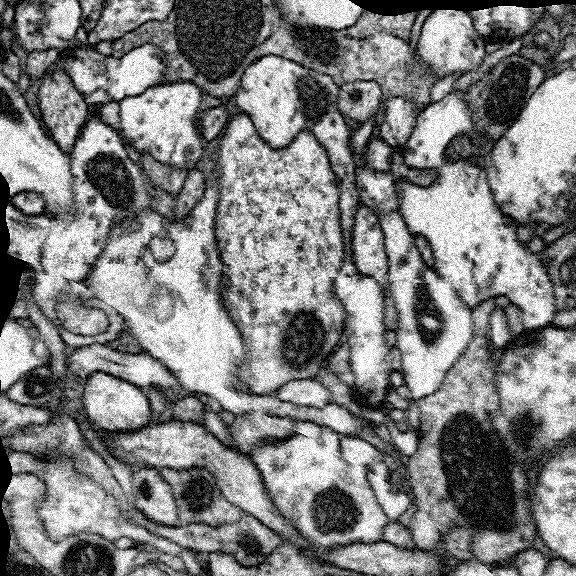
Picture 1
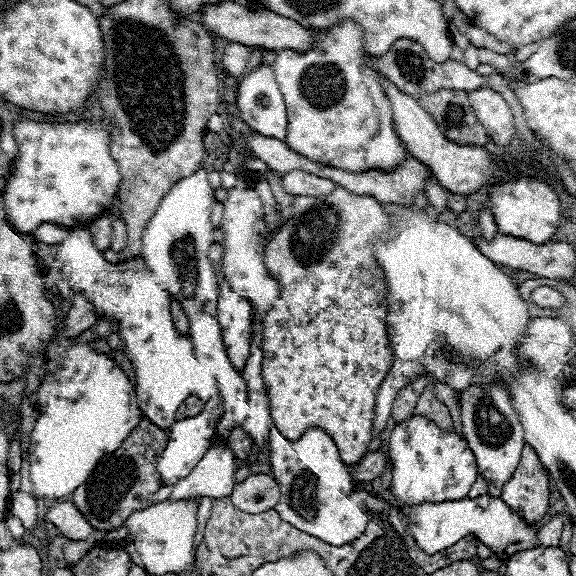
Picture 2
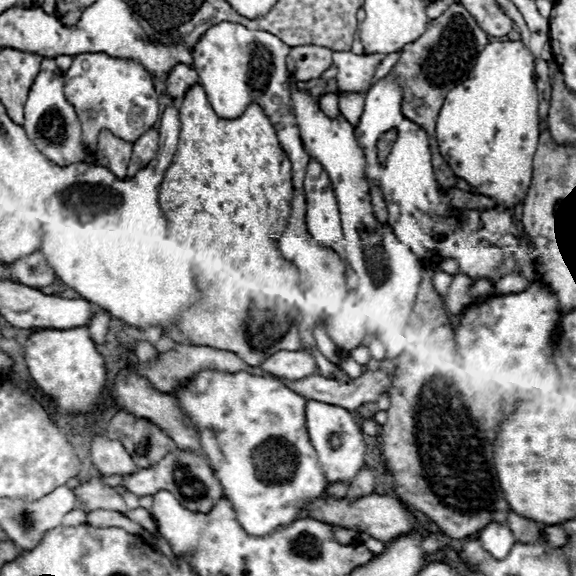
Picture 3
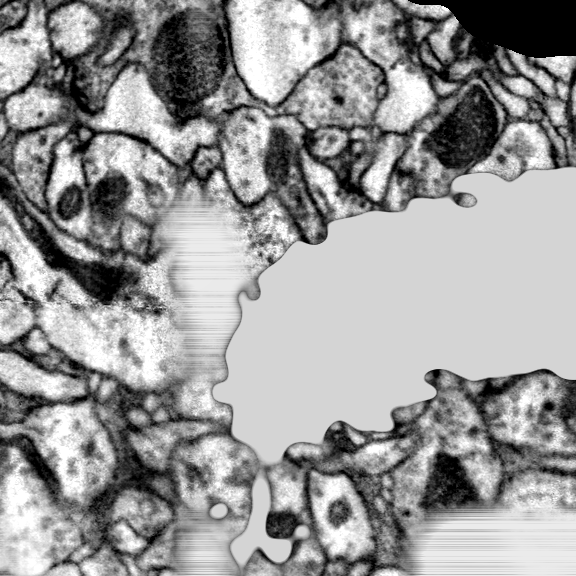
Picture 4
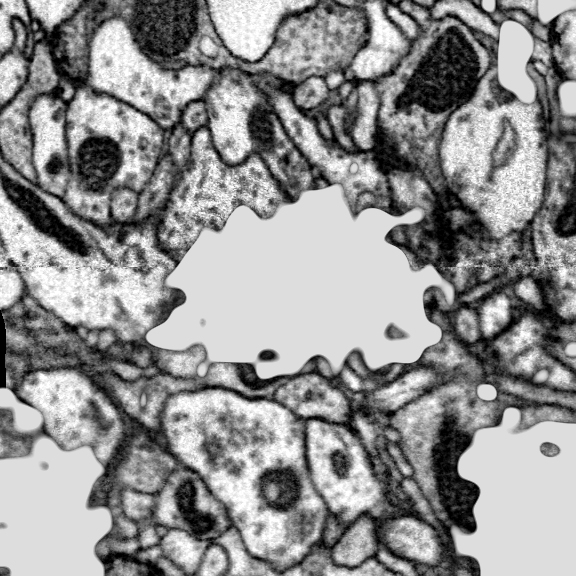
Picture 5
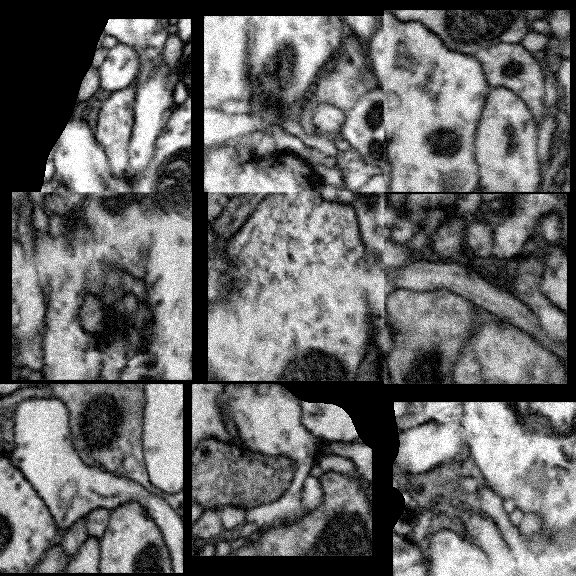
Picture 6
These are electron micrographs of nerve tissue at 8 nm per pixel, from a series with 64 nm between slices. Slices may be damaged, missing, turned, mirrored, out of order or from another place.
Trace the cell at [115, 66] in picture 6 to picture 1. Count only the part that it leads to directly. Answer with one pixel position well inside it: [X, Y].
[102, 80]

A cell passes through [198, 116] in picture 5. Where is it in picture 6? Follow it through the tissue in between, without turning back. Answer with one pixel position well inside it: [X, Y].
[96, 522]

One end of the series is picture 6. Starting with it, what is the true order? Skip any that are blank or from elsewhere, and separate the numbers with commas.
6, 5, 4, 3, 2, 1

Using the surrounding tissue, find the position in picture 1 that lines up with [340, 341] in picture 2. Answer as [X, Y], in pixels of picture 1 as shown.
[264, 242]

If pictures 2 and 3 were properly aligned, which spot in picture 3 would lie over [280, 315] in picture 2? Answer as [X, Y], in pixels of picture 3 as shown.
[278, 222]

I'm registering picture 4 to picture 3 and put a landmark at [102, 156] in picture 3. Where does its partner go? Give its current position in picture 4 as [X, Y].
[123, 235]

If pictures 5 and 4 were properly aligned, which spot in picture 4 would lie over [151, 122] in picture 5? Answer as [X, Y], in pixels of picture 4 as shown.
[167, 163]

